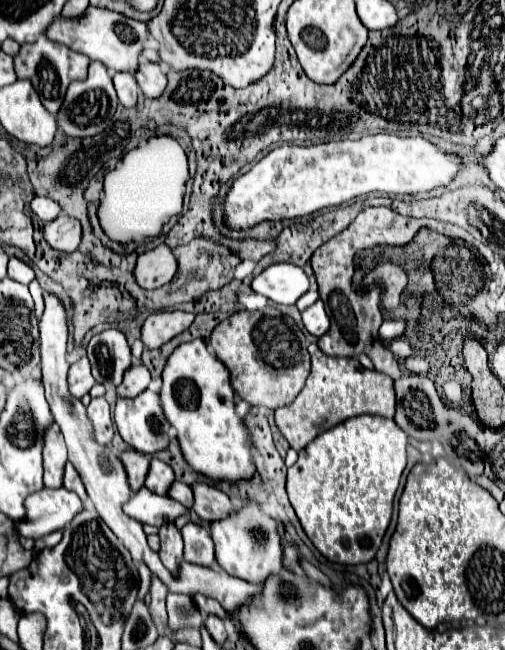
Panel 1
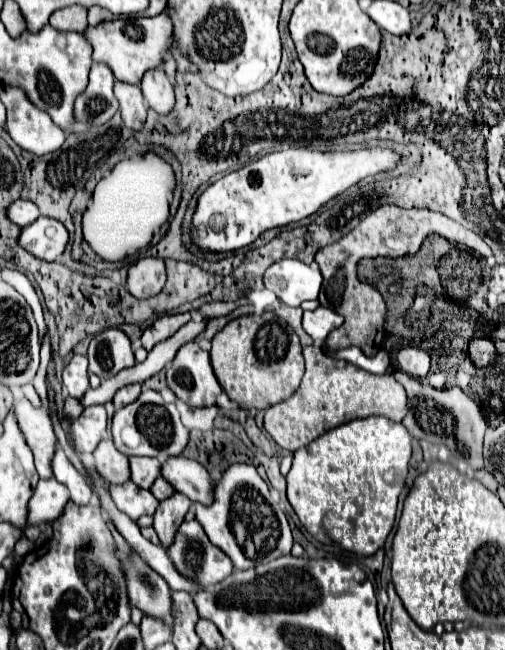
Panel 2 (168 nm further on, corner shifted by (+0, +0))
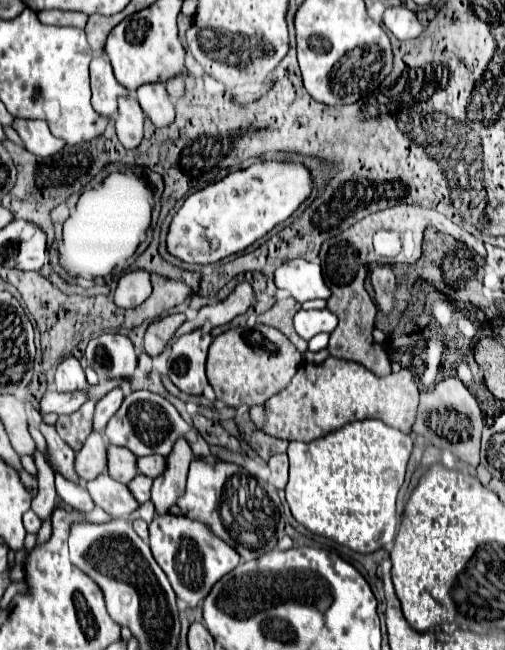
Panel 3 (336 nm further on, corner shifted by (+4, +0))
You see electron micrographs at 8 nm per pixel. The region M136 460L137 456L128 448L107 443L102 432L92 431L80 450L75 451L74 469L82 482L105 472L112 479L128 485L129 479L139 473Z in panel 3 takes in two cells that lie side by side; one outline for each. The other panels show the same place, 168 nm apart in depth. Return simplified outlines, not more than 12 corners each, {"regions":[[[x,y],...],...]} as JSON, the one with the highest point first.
{"regions":[[[92,431],[75,451],[82,482],[105,472],[104,434]],[[107,443],[105,473],[128,485],[138,474],[137,456]]]}

